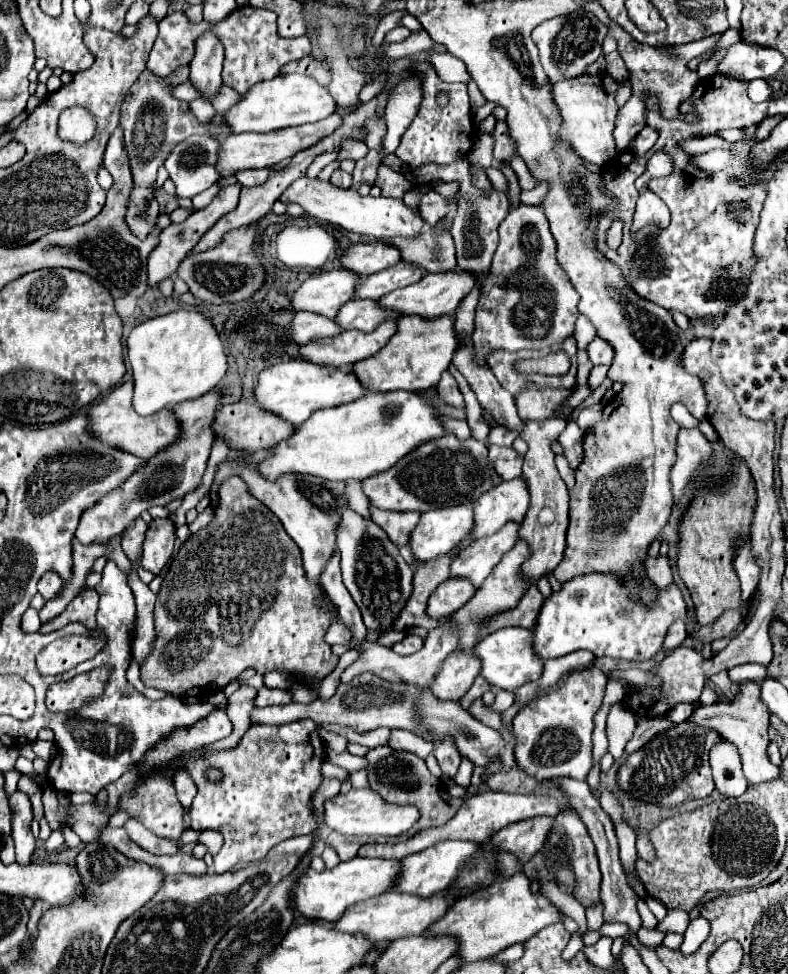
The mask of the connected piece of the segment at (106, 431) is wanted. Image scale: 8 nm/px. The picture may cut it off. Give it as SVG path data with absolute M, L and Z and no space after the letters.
M123 382L117 388L113 388L109 396L105 396L99 404L89 408L87 418L89 418L91 436L101 440L103 444L129 452L137 458L153 456L155 452L159 452L159 448L163 448L165 444L171 444L171 440L175 438L175 432L179 430L171 410L163 410L147 418L135 416L135 410L131 408L131 382Z

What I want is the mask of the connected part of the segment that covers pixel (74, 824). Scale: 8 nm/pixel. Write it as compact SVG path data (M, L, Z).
M91 804L68 806L70 828L77 832L77 836L87 844L87 842L97 842L101 828L107 824L107 814L99 806Z

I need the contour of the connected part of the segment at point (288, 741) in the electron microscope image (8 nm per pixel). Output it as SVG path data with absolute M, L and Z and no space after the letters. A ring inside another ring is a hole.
M311 720L287 724L287 726L251 726L241 744L231 750L231 752L217 752L209 754L199 760L189 760L187 770L193 776L199 792L193 800L191 808L191 828L195 832L201 830L219 830L225 838L225 844L221 850L215 854L213 868L217 874L223 874L231 870L237 864L249 864L257 862L267 852L277 846L279 842L301 836L301 834L311 834L317 828L317 812L313 808L313 794L321 784L321 764L325 760L325 746L317 734L317 726L311 724ZM209 770L219 770L221 780L213 782L207 778Z

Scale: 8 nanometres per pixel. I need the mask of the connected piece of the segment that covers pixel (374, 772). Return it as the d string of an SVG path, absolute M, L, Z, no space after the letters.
M377 746L377 748L369 750L365 758L367 758L367 776L369 776L369 788L371 790L375 790L385 802L411 804L411 806L419 808L419 814L421 814L419 820L401 838L409 838L409 836L413 836L413 832L423 830L423 828L447 824L463 804L461 798L453 798L445 790L443 782L427 770L425 760L421 760L419 756L415 756L411 752L393 750L389 746Z

